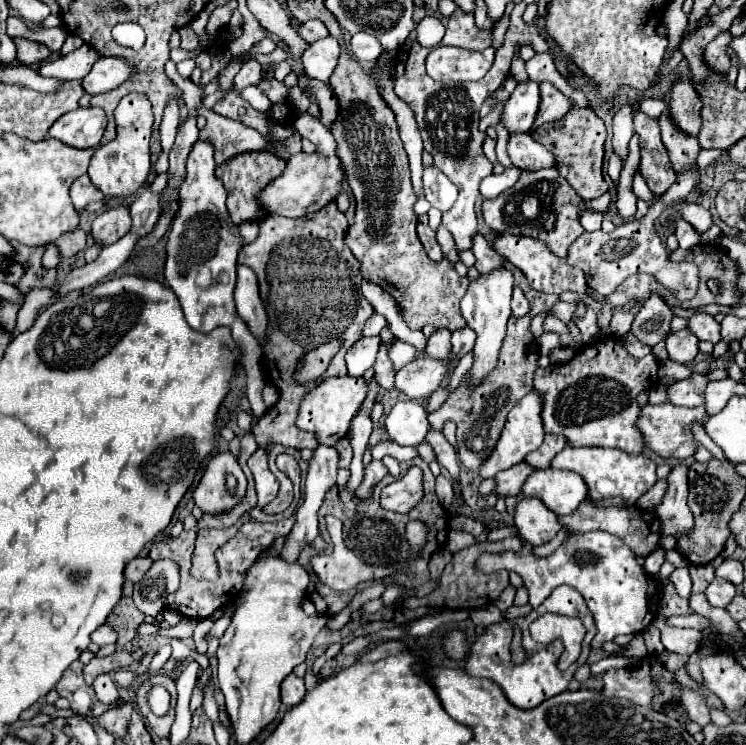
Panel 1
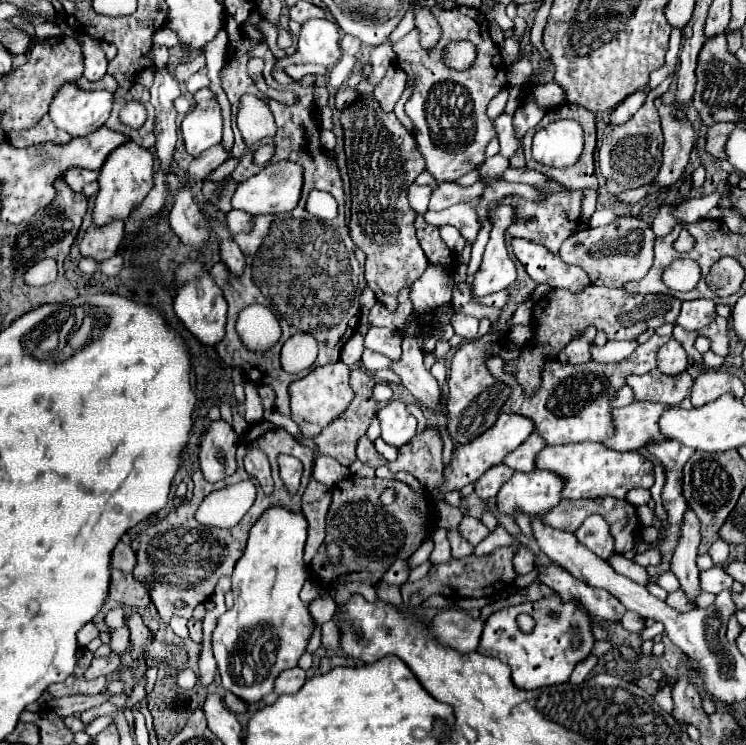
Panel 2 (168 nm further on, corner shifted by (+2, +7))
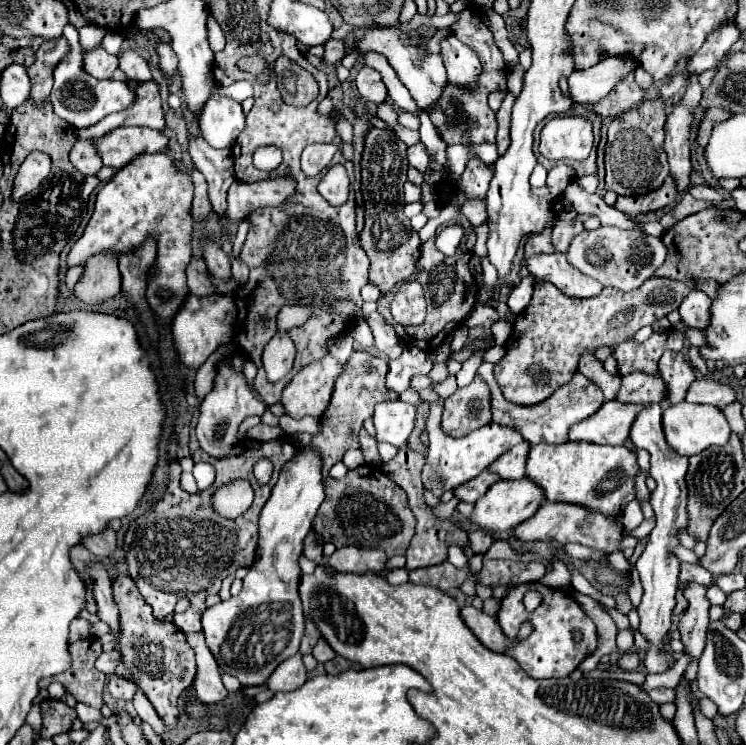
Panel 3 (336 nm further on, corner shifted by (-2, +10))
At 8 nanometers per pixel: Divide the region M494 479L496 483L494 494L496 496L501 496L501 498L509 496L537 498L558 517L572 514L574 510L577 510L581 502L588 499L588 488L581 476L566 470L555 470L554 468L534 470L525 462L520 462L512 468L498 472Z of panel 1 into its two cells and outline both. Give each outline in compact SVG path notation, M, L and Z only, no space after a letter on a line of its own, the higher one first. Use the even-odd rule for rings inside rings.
M520 462L512 468L498 472L494 476L496 483L494 494L501 496L501 498L507 498L509 496L519 497L521 487L523 487L523 483L532 471L534 471L532 467L525 464L525 462Z
M534 470L521 487L519 498L537 498L556 516L577 510L588 499L588 488L581 476L566 470Z

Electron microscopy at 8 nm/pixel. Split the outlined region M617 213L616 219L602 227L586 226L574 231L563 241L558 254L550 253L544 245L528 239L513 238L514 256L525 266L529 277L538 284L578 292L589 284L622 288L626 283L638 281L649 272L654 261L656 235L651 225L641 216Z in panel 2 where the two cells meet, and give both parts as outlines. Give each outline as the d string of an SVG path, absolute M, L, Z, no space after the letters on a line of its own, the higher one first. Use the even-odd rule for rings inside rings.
M630 211L625 214L617 213L612 223L602 227L586 226L574 231L563 241L558 256L563 262L583 269L594 285L622 288L628 282L642 279L653 265L656 235L643 217L632 215Z
M513 238L514 256L525 266L529 277L538 284L578 292L591 284L580 267L563 262L558 254L550 253L544 245L528 239Z

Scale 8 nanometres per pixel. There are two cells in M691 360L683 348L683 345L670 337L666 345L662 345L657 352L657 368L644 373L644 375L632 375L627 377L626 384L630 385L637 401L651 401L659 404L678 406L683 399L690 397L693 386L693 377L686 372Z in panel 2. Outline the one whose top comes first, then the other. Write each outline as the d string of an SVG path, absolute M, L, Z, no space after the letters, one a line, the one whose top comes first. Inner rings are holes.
M672 337L657 352L657 368L666 376L678 376L678 373L686 372L690 362L683 345Z
M658 368L644 373L627 377L626 384L630 385L637 401L651 401L659 404L678 406L683 399L690 397L693 377L688 372L678 373L678 376L666 376Z

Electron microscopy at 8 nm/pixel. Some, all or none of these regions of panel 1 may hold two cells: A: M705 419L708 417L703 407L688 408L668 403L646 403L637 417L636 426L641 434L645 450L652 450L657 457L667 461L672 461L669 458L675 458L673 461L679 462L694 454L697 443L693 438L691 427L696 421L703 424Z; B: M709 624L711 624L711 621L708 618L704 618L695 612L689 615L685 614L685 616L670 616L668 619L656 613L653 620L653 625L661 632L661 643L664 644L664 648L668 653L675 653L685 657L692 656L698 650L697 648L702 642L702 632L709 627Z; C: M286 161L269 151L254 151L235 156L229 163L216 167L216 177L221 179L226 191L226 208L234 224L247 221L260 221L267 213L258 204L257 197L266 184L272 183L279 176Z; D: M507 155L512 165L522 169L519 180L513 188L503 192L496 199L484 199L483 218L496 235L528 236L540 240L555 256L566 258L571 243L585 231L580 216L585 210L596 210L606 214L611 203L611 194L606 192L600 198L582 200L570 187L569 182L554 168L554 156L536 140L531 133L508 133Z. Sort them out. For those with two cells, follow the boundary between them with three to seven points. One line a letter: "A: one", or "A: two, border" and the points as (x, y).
A: one
B: two, border (666, 619), (665, 622), (670, 626), (693, 627), (701, 632)
C: one
D: two, border (553, 168), (542, 167), (540, 169), (522, 170)

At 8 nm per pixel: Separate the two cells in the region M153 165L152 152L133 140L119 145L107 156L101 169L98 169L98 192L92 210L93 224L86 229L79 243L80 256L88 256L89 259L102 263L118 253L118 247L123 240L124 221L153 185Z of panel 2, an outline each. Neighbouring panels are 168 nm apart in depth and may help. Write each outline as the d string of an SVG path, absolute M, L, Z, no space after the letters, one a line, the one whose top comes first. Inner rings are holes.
M128 140L119 145L107 156L106 161L98 169L98 192L96 193L92 223L105 225L116 220L127 220L130 212L141 203L142 199L151 190L154 175L154 155L147 148Z
M116 220L105 225L92 224L85 231L79 243L80 256L88 256L97 263L118 253L118 247L123 240L124 221Z

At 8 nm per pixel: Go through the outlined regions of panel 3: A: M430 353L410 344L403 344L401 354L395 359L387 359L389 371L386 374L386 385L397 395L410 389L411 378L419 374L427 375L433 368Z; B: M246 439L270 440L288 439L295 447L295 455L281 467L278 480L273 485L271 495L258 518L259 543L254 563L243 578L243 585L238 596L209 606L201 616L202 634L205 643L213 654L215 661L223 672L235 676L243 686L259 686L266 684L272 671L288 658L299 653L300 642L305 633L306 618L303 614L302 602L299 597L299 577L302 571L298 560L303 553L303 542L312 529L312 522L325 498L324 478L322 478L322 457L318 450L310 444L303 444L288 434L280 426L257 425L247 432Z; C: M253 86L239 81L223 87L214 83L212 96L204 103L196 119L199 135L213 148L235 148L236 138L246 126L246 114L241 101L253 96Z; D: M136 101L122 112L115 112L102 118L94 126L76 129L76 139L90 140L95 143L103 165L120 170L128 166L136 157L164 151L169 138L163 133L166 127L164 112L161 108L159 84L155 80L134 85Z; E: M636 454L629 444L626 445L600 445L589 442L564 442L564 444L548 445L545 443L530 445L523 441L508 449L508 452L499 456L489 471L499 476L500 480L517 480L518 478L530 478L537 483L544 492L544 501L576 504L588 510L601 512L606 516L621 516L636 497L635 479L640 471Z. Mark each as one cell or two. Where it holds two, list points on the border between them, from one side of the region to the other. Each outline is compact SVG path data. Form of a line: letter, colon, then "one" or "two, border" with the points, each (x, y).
A: one
B: one
C: two, border (212, 95), (226, 95), (240, 101)
D: two, border (162, 131), (145, 125), (121, 126), (91, 140)
E: two, border (530, 445), (525, 460), (525, 476)

